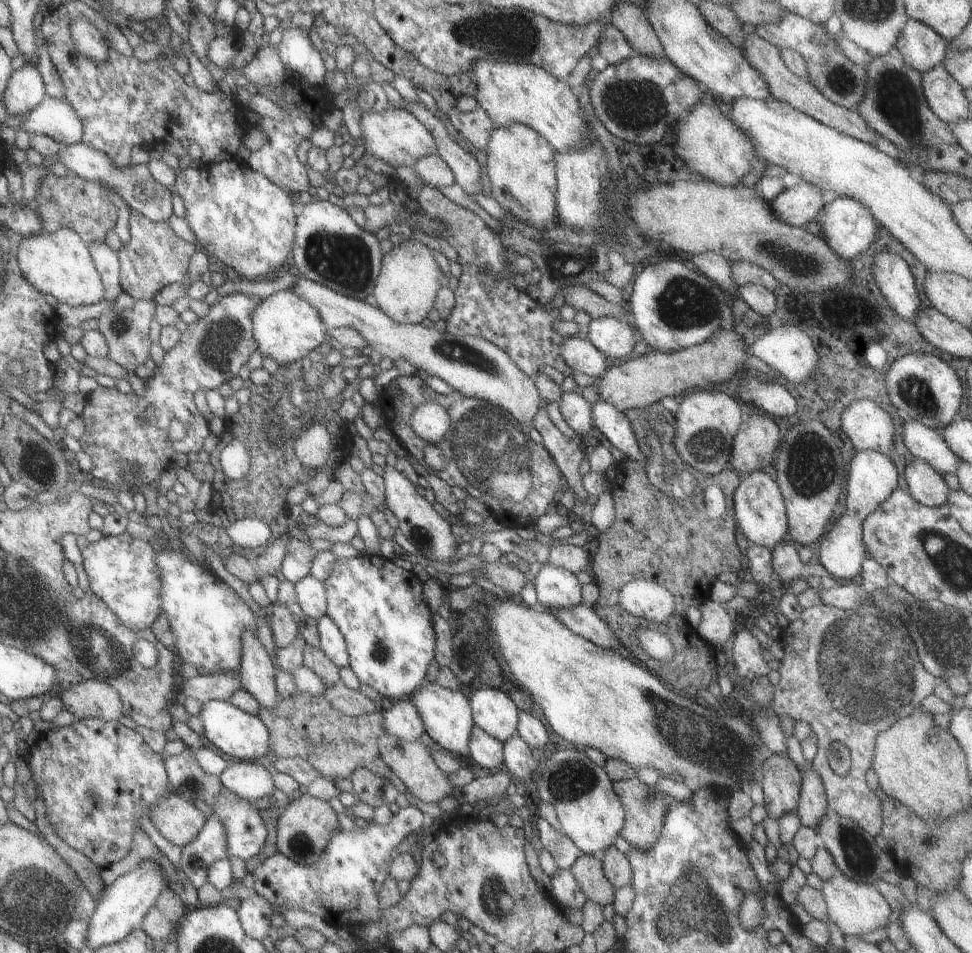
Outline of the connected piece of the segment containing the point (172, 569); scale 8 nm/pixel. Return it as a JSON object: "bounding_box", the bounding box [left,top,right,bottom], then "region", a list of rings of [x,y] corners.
{"bounding_box":[156,549,258,675],"region":[[[172,549],[156,552],[156,570],[160,580],[160,616],[164,616],[170,624],[170,632],[174,634],[171,650],[178,656],[178,663],[192,664],[200,675],[218,672],[234,672],[237,674],[242,660],[242,634],[246,630],[257,632],[258,616],[244,600],[228,585],[217,577],[212,570],[204,570],[202,565],[191,557],[186,560]]]}

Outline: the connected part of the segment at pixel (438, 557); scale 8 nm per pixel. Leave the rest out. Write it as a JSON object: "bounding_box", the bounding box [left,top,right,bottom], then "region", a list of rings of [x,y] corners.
{"bounding_box":[384,465,462,564],"region":[[[384,465],[384,500],[398,520],[399,530],[406,538],[417,546],[418,554],[426,559],[453,564],[458,560],[457,550],[462,542],[458,542],[452,534],[452,526],[442,518],[425,497],[416,492],[416,487],[404,473],[398,472],[395,467]]]}

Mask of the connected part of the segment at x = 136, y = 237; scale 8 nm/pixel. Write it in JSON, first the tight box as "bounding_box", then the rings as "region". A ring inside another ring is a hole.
{"bounding_box":[117,212,198,300],"region":[[[132,212],[128,230],[128,244],[121,244],[117,252],[122,290],[135,300],[153,300],[156,294],[173,282],[184,280],[190,258],[198,249],[194,244],[178,237],[167,221],[152,222]]]}

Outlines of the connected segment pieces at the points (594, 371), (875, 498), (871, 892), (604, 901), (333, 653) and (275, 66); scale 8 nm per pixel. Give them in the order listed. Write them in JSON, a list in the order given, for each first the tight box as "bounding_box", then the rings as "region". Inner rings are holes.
[{"bounding_box":[560,337,608,378],"region":[[[566,337],[560,346],[562,360],[576,373],[586,374],[590,378],[598,378],[608,367],[605,357],[588,339]]]},{"bounding_box":[819,450,898,578],"region":[[[860,450],[850,461],[848,484],[846,484],[846,506],[842,514],[833,519],[820,539],[819,562],[832,577],[854,578],[866,559],[866,547],[862,540],[862,524],[898,487],[898,472],[894,462],[884,453],[874,450]]]},{"bounding_box":[822,870,892,935],"region":[[[838,870],[823,883],[822,894],[827,906],[828,920],[836,924],[844,934],[863,935],[881,928],[888,928],[892,909],[875,885],[856,882],[848,876],[842,876]]]},{"bounding_box":[569,853,615,906],"region":[[[581,853],[569,872],[588,900],[605,906],[613,902],[615,886],[604,876],[603,862],[594,854]]]},{"bounding_box":[317,614,348,669],"region":[[[327,614],[317,620],[319,634],[319,648],[326,654],[326,658],[339,669],[348,665],[347,648],[338,626],[332,622]]]},{"bounding_box":[242,44,288,85],"region":[[[270,44],[260,47],[253,60],[242,69],[242,73],[256,85],[282,84],[288,77],[278,53],[277,47]]]}]

